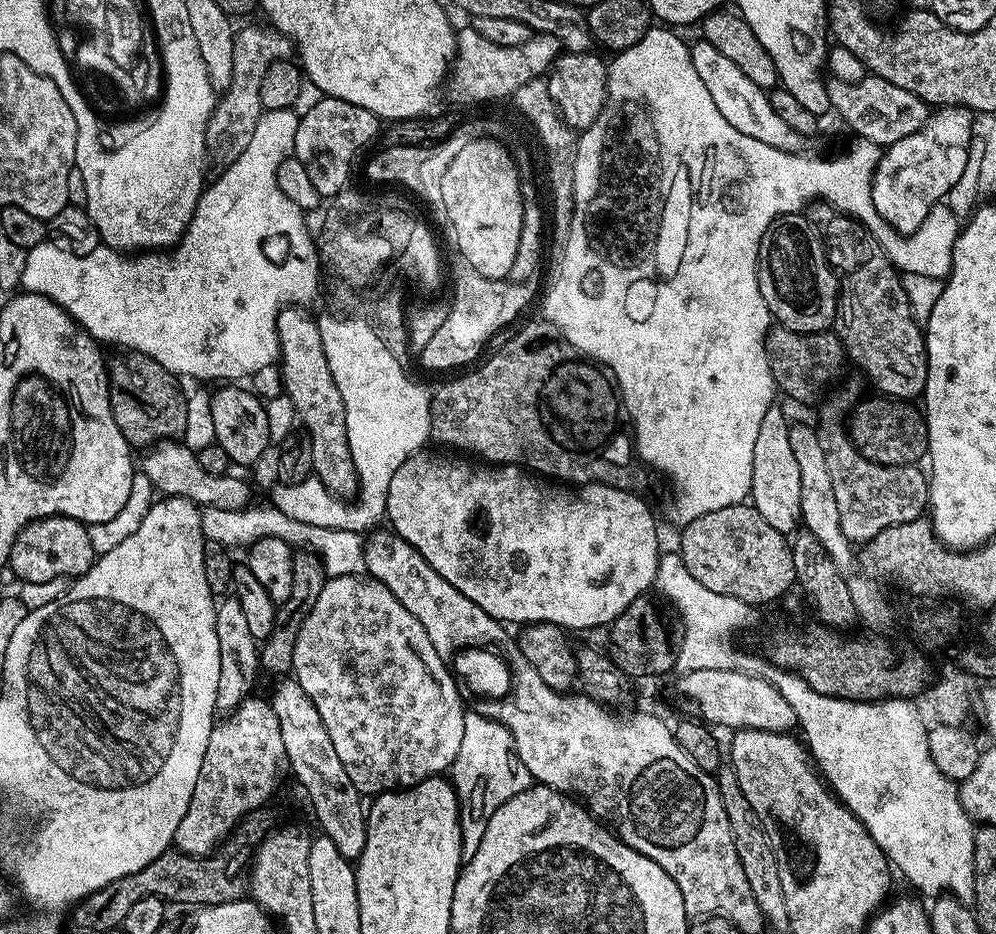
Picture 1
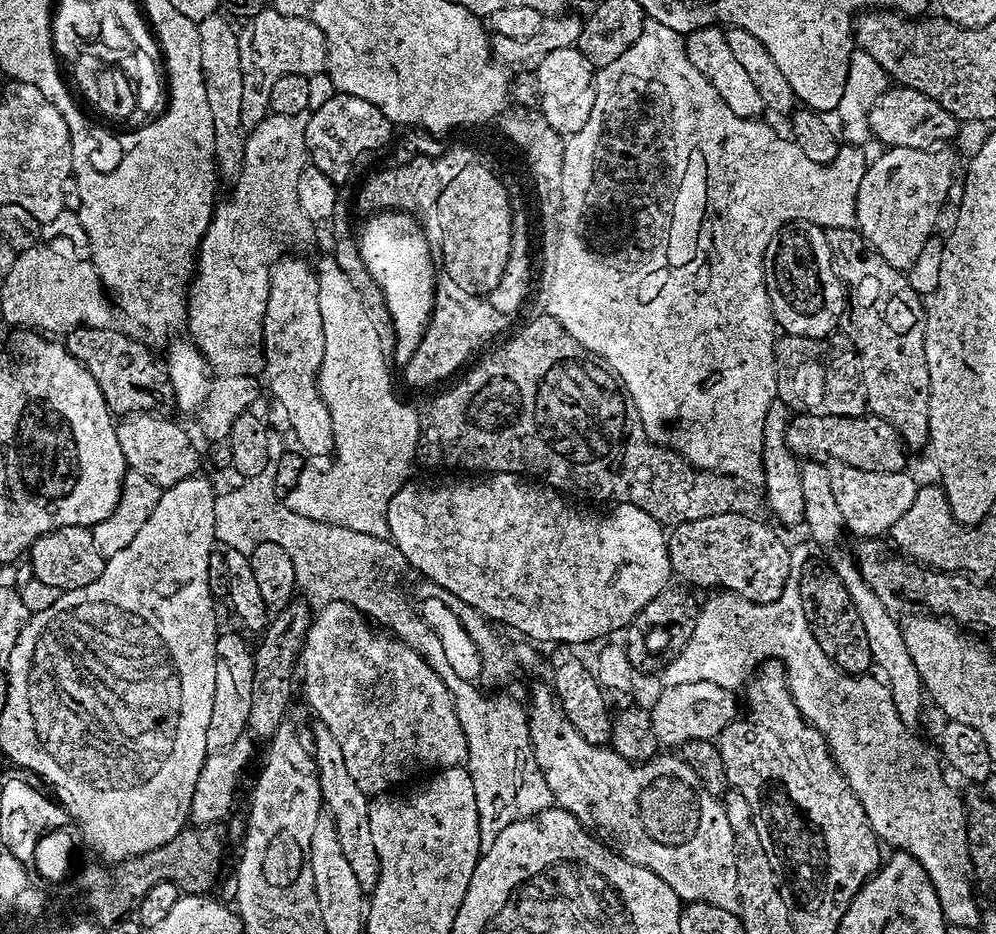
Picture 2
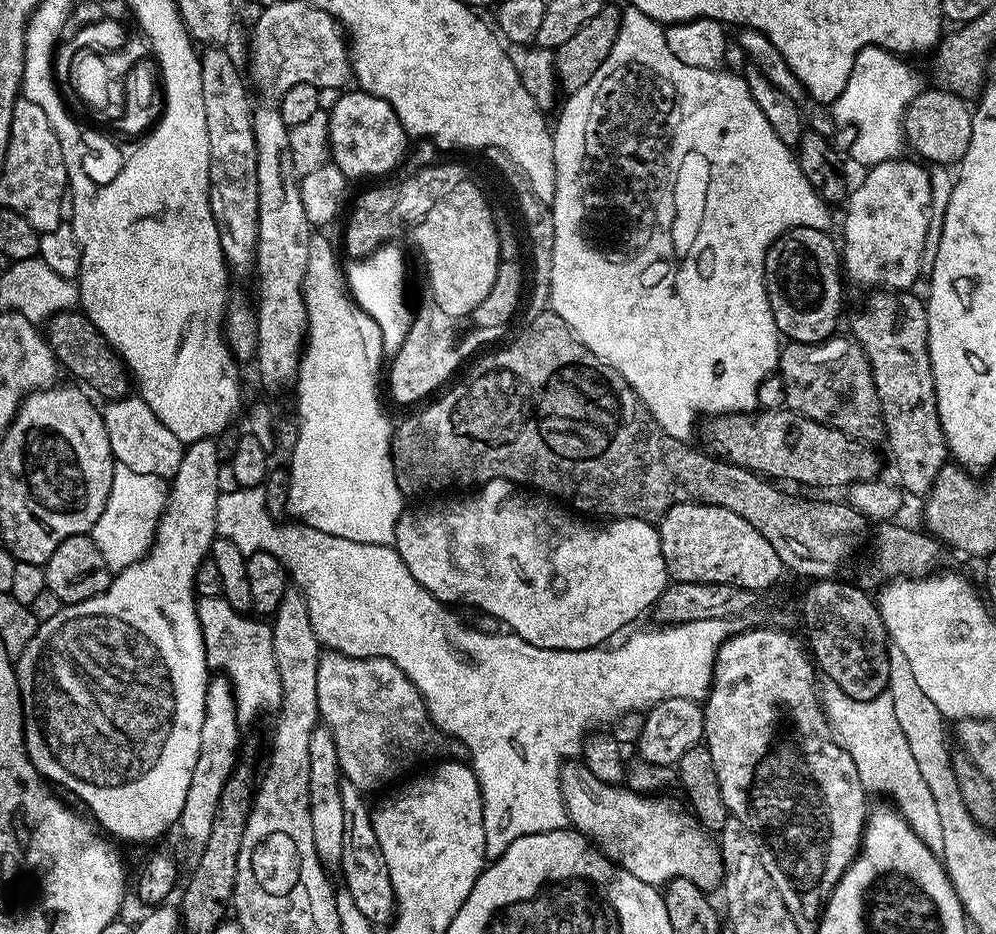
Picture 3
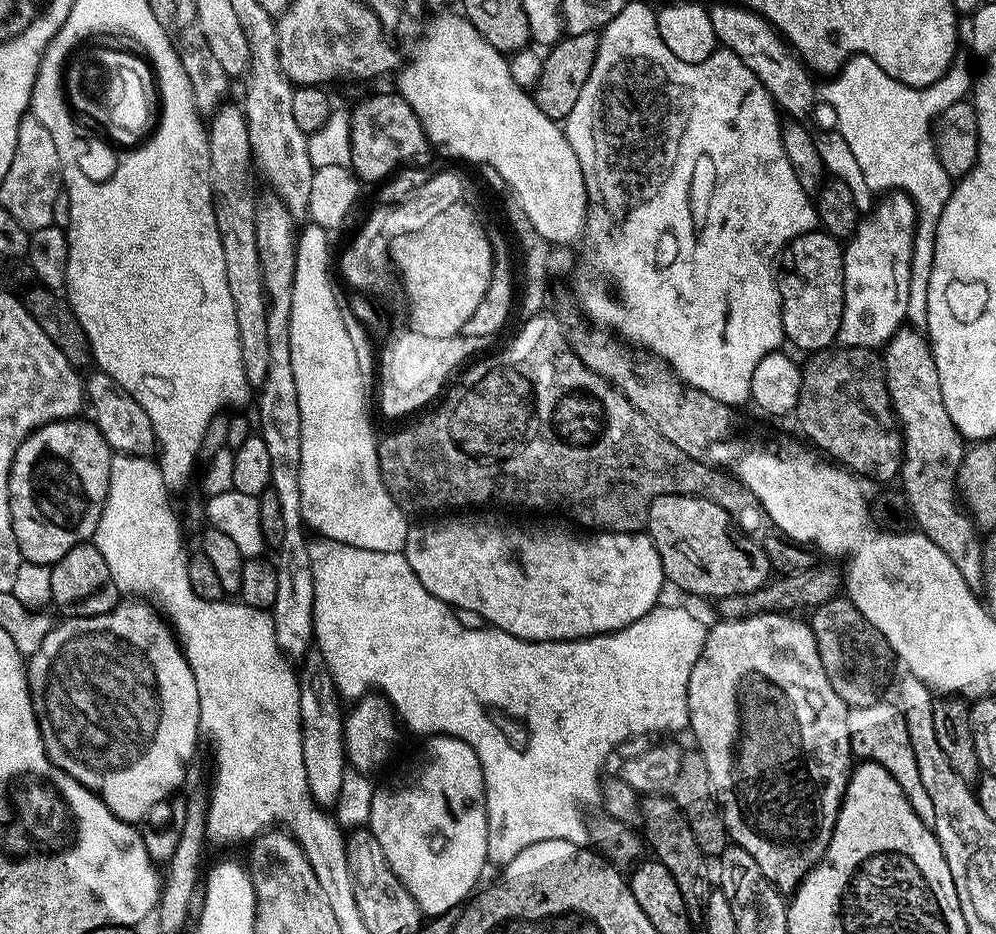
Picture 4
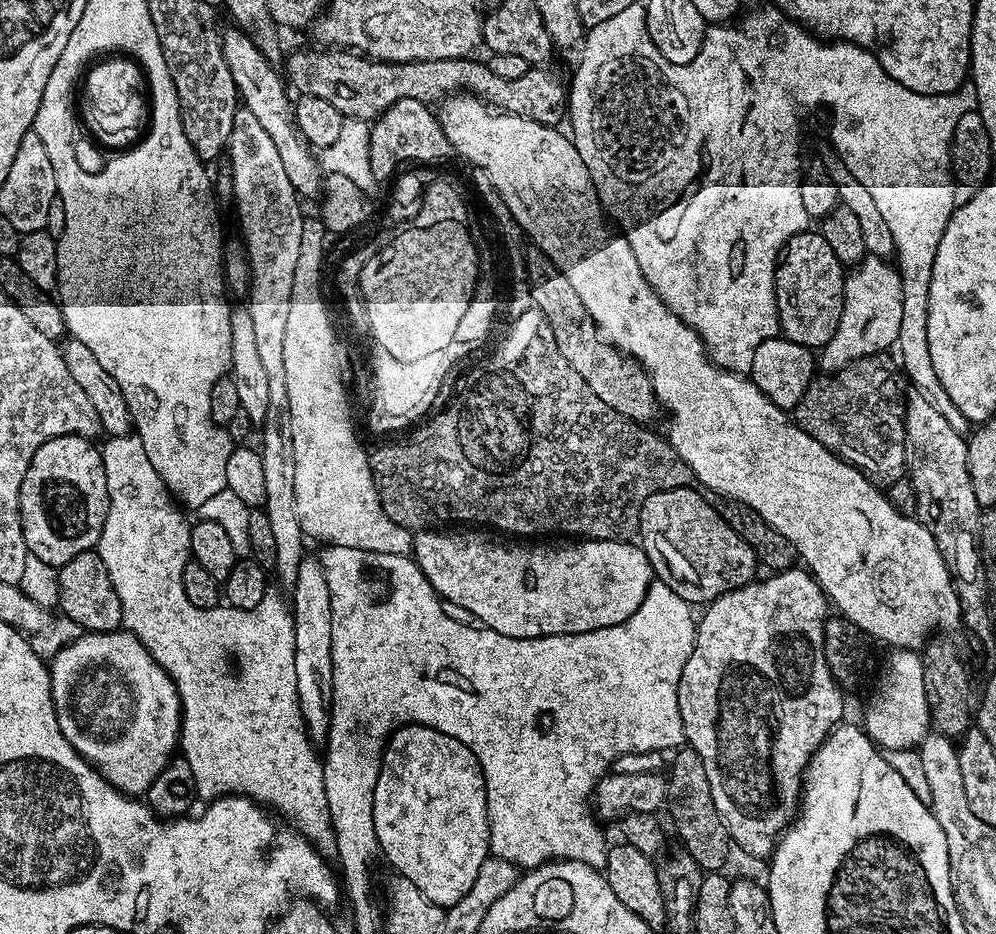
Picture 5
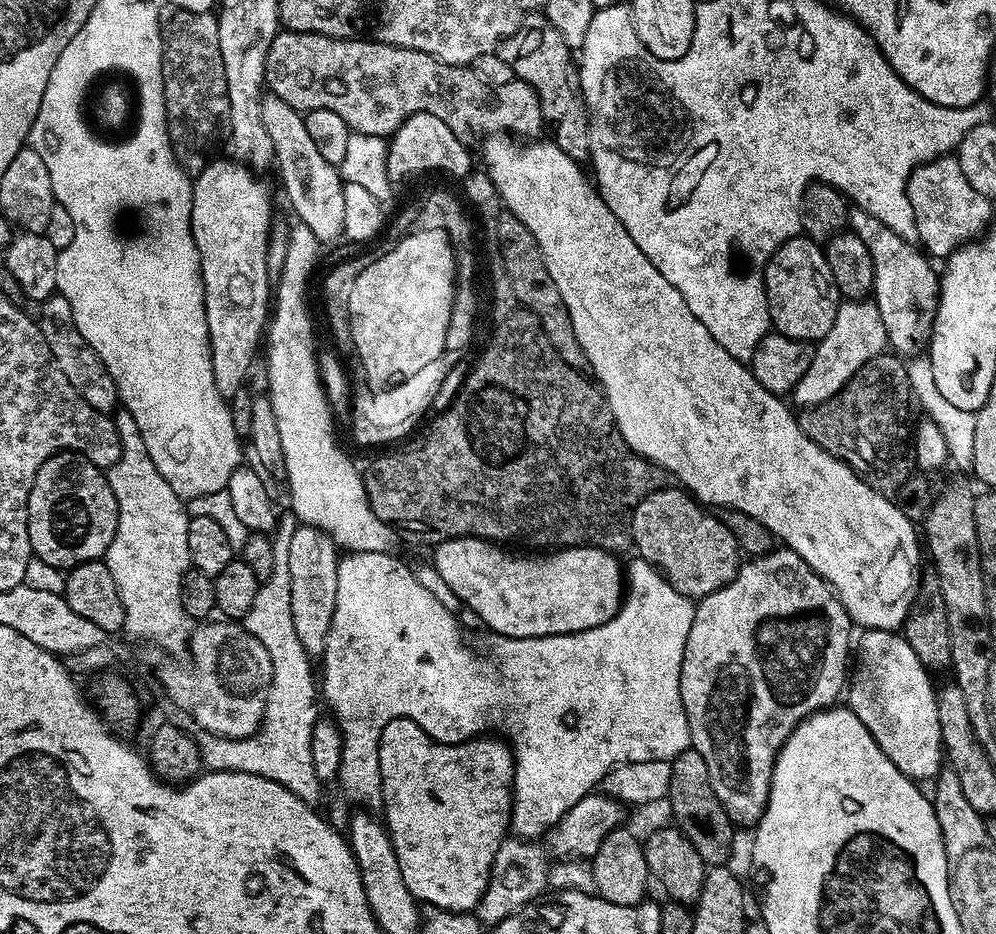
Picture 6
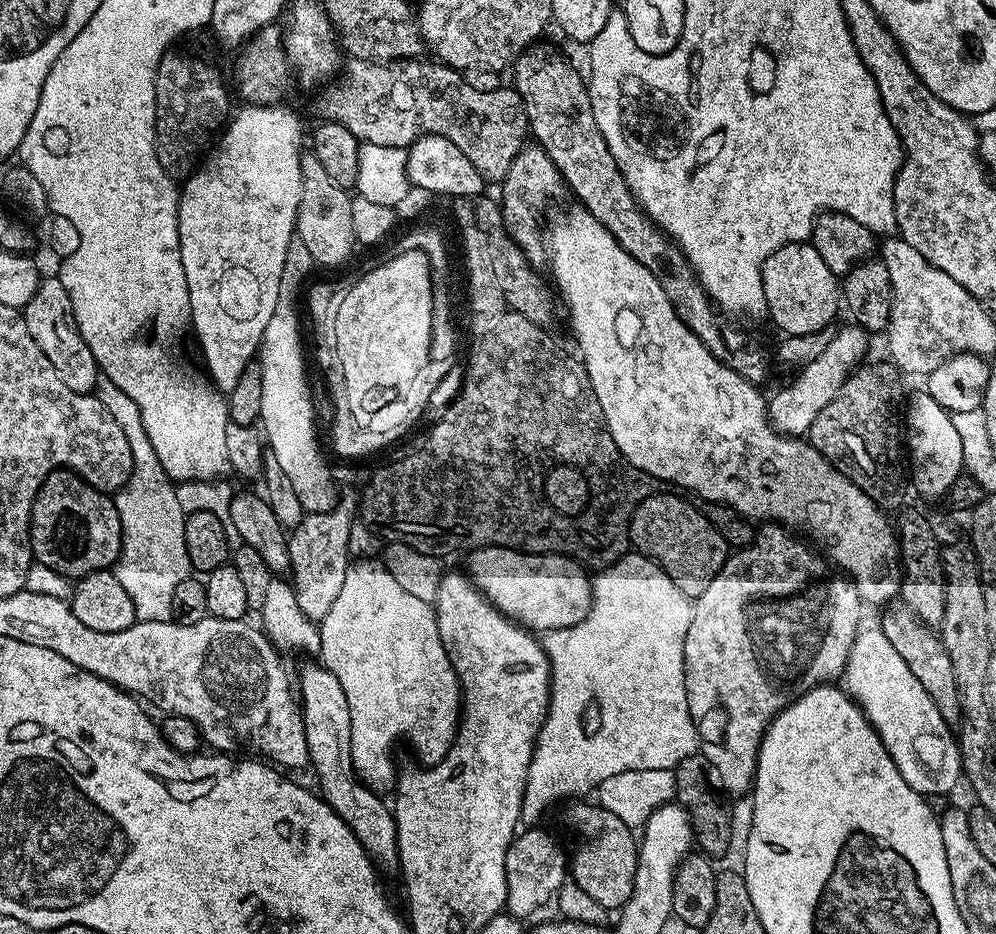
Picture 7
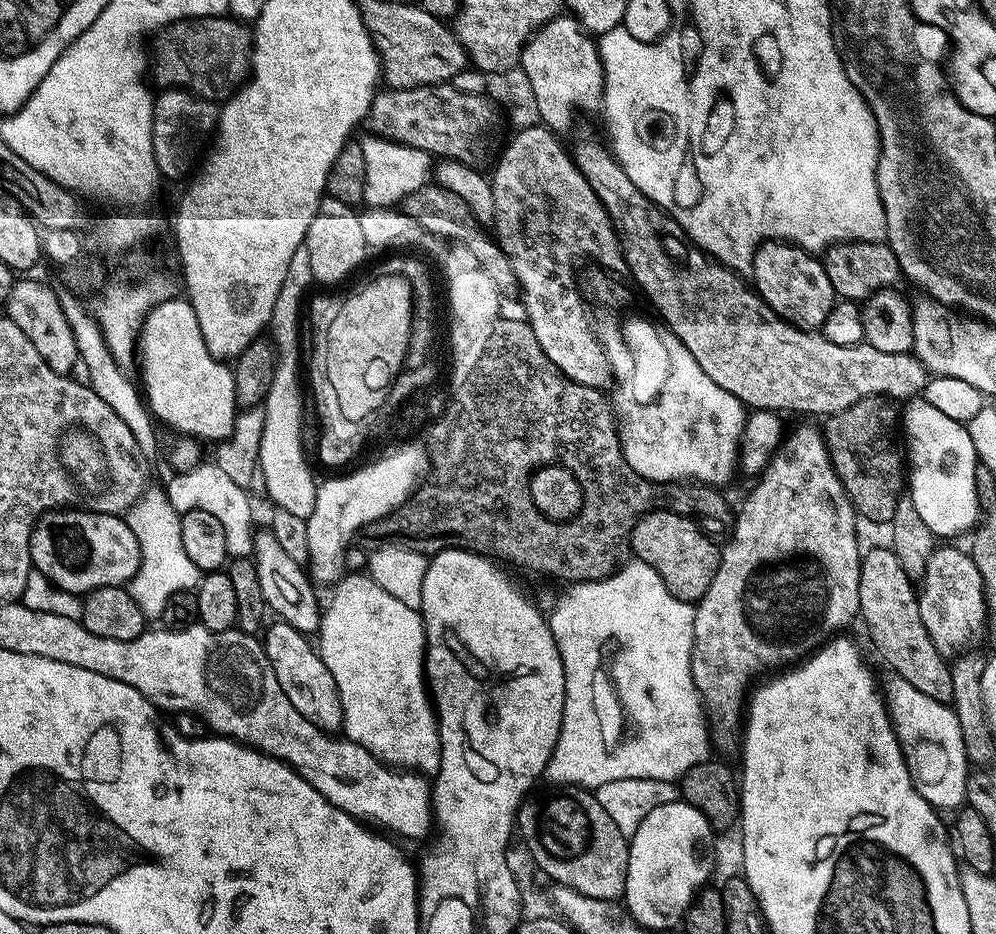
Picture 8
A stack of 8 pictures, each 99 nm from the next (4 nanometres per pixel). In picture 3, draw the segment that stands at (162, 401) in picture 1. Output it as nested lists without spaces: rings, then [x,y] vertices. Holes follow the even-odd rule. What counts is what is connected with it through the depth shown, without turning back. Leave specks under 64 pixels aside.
[[[69,310],[53,314],[46,322],[46,339],[50,350],[56,355],[59,367],[63,371],[65,368],[70,375],[77,376],[81,380],[77,380],[81,385],[87,386],[93,393],[96,391],[98,395],[104,396],[105,401],[121,400],[129,395],[128,369],[83,311]]]

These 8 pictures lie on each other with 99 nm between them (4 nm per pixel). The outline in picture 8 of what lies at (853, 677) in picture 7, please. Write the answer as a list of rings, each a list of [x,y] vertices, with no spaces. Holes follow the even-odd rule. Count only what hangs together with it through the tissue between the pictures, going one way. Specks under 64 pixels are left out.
[[[893,677],[884,697],[912,779],[928,804],[937,809],[961,807],[967,799],[970,765],[955,709],[931,699],[900,677]]]

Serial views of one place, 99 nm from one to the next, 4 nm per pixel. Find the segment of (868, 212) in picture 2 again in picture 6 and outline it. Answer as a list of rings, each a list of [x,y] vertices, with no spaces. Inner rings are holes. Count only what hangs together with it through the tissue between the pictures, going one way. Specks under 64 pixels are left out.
[[[843,301],[835,315],[830,333],[817,341],[810,367],[796,385],[792,399],[805,408],[832,398],[862,366],[887,349],[886,328],[873,301]]]

